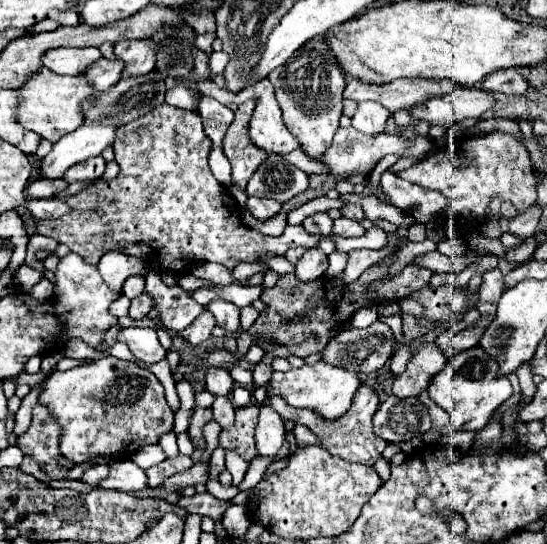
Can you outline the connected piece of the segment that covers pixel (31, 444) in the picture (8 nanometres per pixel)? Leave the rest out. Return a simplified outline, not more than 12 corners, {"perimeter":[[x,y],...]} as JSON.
{"perimeter":[[35,406],[29,430],[17,438],[27,456],[57,480],[67,470],[61,458],[57,422]]}

